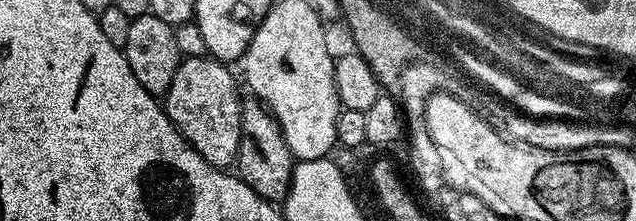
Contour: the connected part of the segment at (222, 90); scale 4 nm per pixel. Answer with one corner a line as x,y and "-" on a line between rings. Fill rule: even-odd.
207,54
199,55
181,59
174,82
170,82
170,90
162,97
162,107
172,119
172,125
183,132
185,140
195,142
194,147
206,162
215,168
227,169
235,161
240,145
242,100
239,100
236,80
228,69
231,67

